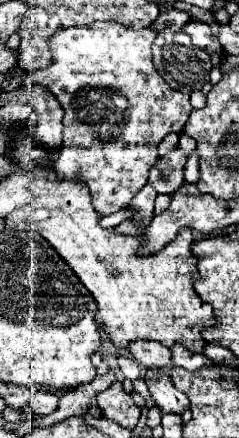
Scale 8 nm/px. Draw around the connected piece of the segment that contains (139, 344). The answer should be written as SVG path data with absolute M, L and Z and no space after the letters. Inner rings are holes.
M134 341L128 347L130 355L144 365L146 369L164 369L172 367L172 351L160 343L154 341Z

